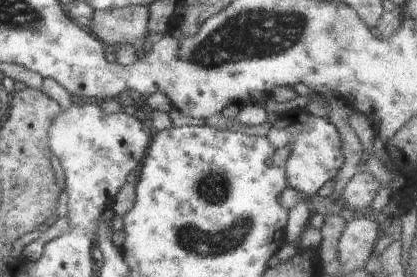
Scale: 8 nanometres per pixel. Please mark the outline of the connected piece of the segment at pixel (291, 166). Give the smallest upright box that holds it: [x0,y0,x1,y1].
[266,108,343,198]

